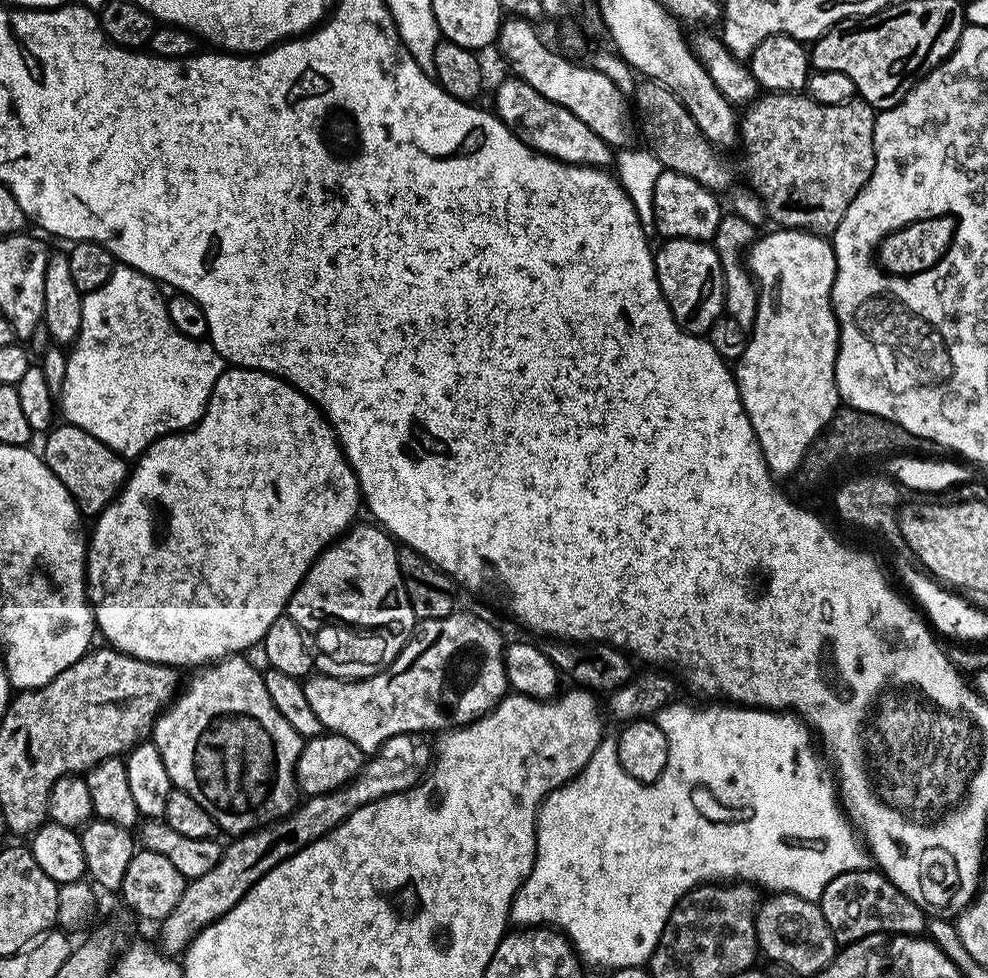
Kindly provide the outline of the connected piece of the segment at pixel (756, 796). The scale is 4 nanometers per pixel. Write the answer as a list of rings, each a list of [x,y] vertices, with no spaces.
[[[704,702],[704,705],[680,703],[668,704],[654,717],[669,742],[669,758],[661,776],[653,784],[643,784],[631,777],[619,764],[616,740],[605,738],[600,741],[598,750],[594,750],[590,762],[586,762],[583,770],[569,784],[550,793],[540,805],[536,814],[536,861],[524,880],[524,885],[512,899],[510,920],[513,925],[547,926],[563,932],[575,948],[576,955],[584,962],[648,962],[662,938],[662,930],[674,906],[692,888],[713,882],[743,882],[761,889],[769,888],[767,891],[772,894],[789,892],[798,898],[819,901],[822,890],[826,890],[828,883],[838,878],[838,874],[857,872],[859,868],[869,867],[869,853],[838,803],[838,788],[826,767],[825,757],[814,739],[812,729],[801,717],[788,710],[749,708],[731,702]]]

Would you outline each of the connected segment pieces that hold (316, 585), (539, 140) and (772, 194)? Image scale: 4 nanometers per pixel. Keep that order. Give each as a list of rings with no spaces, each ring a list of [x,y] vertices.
[[[361,522],[353,523],[352,527],[340,537],[335,540],[333,544],[328,545],[316,561],[310,566],[308,573],[304,575],[304,581],[301,582],[294,590],[294,594],[288,599],[288,606],[286,614],[294,622],[298,622],[298,626],[306,634],[313,634],[319,628],[333,628],[336,631],[336,636],[340,639],[340,660],[335,660],[332,656],[317,655],[314,660],[315,667],[319,669],[325,676],[337,676],[343,680],[362,680],[366,676],[375,676],[387,664],[394,662],[394,658],[398,658],[398,654],[408,645],[412,638],[412,633],[416,631],[418,623],[414,610],[410,606],[410,598],[406,598],[406,586],[402,586],[402,574],[398,570],[398,544],[393,537],[389,536],[383,528],[377,526],[375,523],[367,522],[368,524],[360,524]]]
[[[509,79],[502,81],[496,88],[494,112],[526,146],[541,152],[543,156],[553,156],[555,160],[565,160],[568,164],[588,164],[591,168],[607,169],[613,163],[613,149],[590,130],[590,126],[576,118],[570,110],[538,94],[524,80]]]
[[[765,91],[763,94],[757,95],[756,99],[743,109],[742,115],[739,117],[738,144],[739,147],[744,147],[744,176],[752,183],[750,185],[751,191],[763,202],[767,219],[769,221],[773,220],[773,225],[781,228],[800,228],[804,232],[814,233],[815,236],[831,237],[838,226],[838,222],[842,222],[850,202],[854,202],[854,198],[866,186],[866,182],[874,170],[874,162],[876,161],[876,151],[874,150],[875,121],[876,112],[868,103],[859,98],[847,100],[838,106],[826,106],[814,102],[807,94],[799,92]]]

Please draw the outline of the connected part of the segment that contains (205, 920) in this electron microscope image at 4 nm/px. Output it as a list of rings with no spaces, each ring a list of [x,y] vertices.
[[[398,734],[390,738],[349,784],[321,796],[309,796],[303,802],[297,803],[281,820],[274,820],[252,832],[229,839],[232,841],[226,844],[218,866],[214,866],[214,870],[209,870],[207,874],[202,874],[202,878],[187,881],[178,906],[166,915],[164,920],[159,921],[159,947],[169,956],[179,957],[206,925],[222,918],[222,914],[234,910],[241,898],[267,872],[274,870],[274,866],[286,862],[286,858],[298,854],[298,850],[334,830],[363,804],[368,804],[371,800],[381,800],[383,796],[393,796],[395,792],[405,792],[407,788],[419,784],[434,760],[433,745],[424,740],[427,739],[420,734]]]

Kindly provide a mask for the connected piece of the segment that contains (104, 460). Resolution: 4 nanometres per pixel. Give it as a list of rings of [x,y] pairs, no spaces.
[[[67,422],[57,423],[43,440],[42,455],[46,466],[54,474],[54,478],[58,478],[58,482],[66,486],[81,517],[99,516],[100,511],[112,503],[123,488],[130,471],[129,461],[98,442],[94,434],[86,434],[86,430]]]

